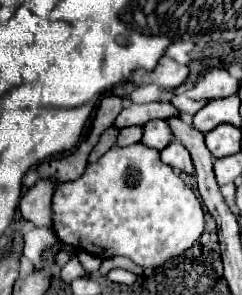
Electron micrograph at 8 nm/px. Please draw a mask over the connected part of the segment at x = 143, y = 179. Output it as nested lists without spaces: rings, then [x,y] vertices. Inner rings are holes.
[[[142,143],[128,147],[114,145],[98,161],[90,163],[80,179],[70,181],[68,185],[58,185],[52,195],[52,211],[52,227],[62,243],[100,259],[122,255],[142,267],[158,267],[164,261],[182,255],[204,231],[202,203],[174,173],[174,169],[160,161],[160,153]]]

